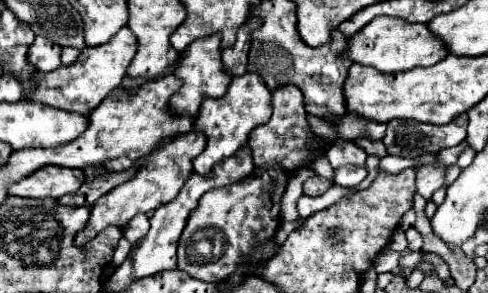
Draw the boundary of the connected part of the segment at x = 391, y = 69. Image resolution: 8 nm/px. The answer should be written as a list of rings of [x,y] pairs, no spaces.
[[[378,16],[350,38],[348,48],[342,54],[346,60],[372,66],[382,74],[398,74],[418,66],[432,66],[440,62],[448,52],[442,42],[438,42],[438,38],[428,30],[426,24],[410,24],[400,18]]]

